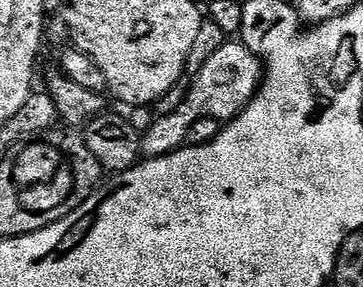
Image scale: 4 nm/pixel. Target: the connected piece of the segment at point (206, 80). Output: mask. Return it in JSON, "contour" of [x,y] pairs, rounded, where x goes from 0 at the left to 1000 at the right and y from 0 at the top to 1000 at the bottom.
{"contour":[[[625,143],[584,195],[556,209],[548,251],[537,275],[523,279],[523,303],[499,366],[460,404],[430,411],[427,432],[399,460],[394,477],[394,540],[424,547],[430,540],[460,540],[471,526],[490,526],[496,512],[518,495],[532,436],[565,408],[587,408],[606,422],[634,422],[656,408],[667,387],[691,359],[694,338],[708,328],[713,293],[730,272],[730,233],[711,192],[700,192],[667,143]]]}

